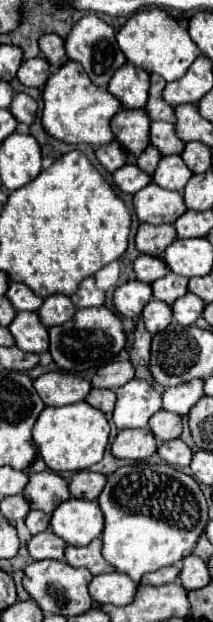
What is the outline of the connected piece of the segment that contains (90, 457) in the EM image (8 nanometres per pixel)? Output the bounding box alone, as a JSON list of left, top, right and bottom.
[32,402,110,472]

